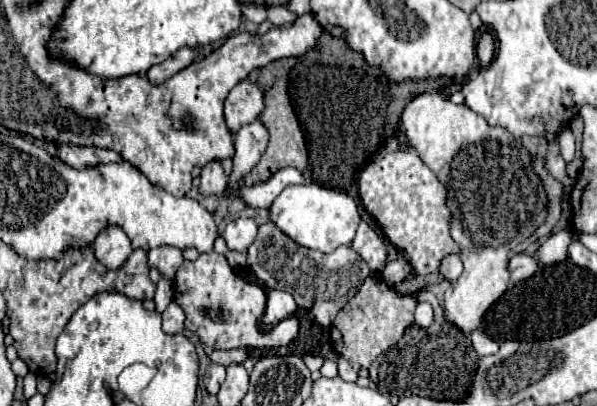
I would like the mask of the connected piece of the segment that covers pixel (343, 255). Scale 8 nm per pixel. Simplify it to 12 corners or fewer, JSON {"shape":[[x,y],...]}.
{"shape":[[271,221],[247,265],[267,289],[313,295],[323,327],[367,279],[351,247],[297,245]]}

